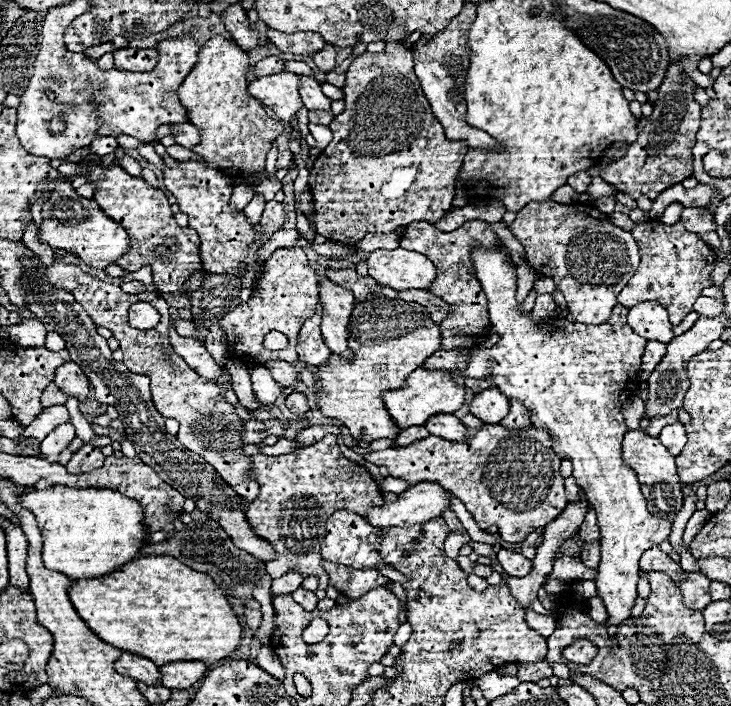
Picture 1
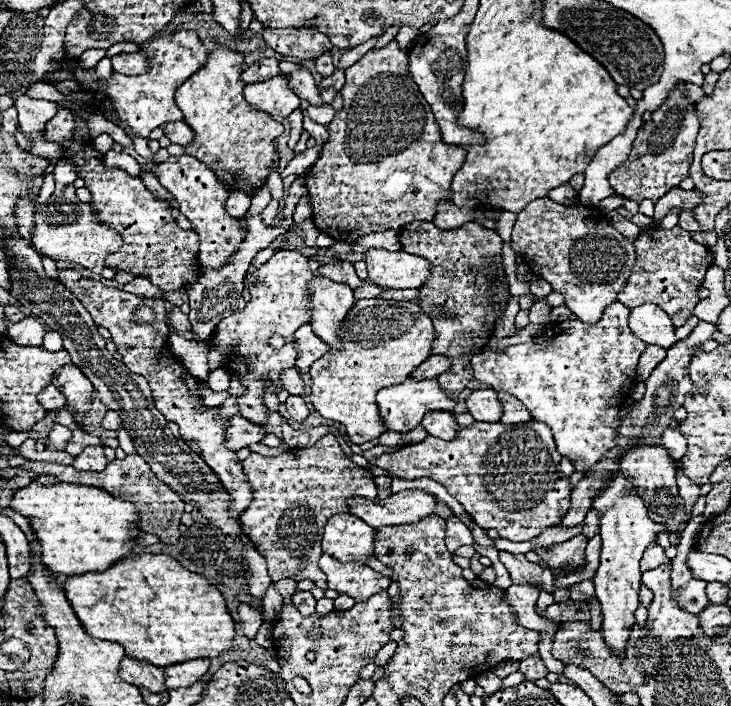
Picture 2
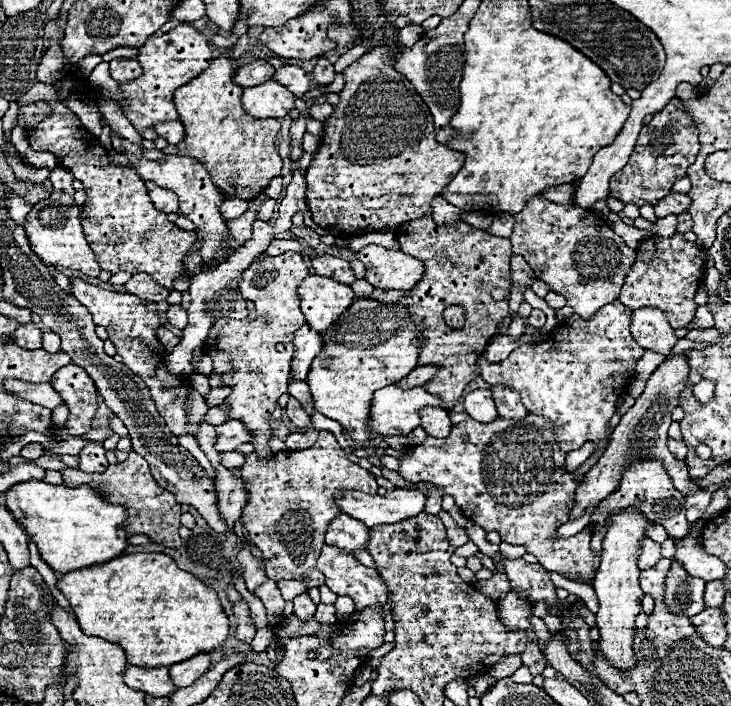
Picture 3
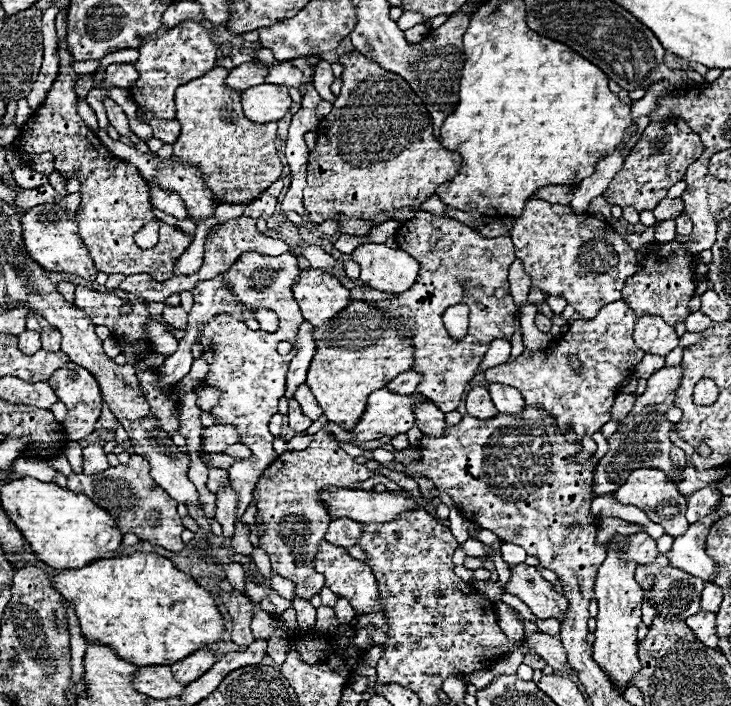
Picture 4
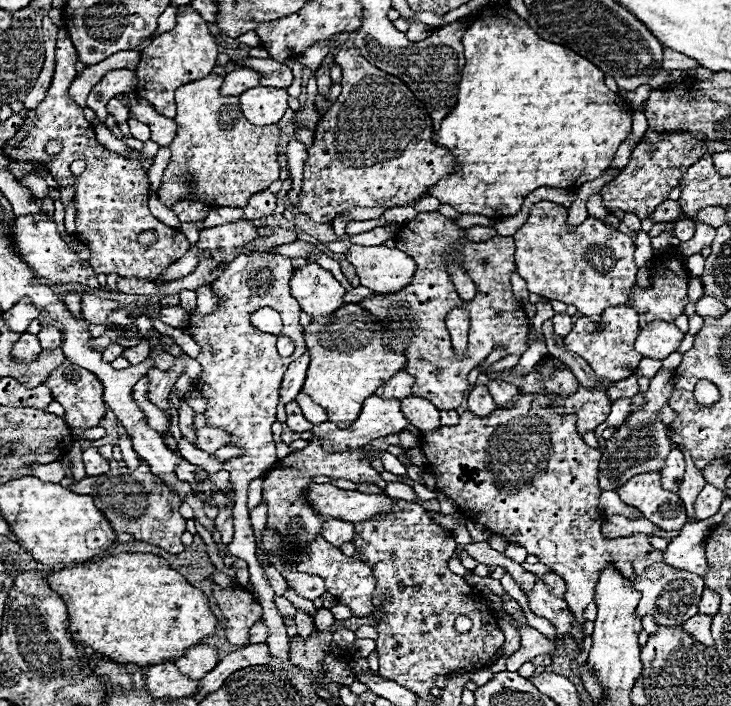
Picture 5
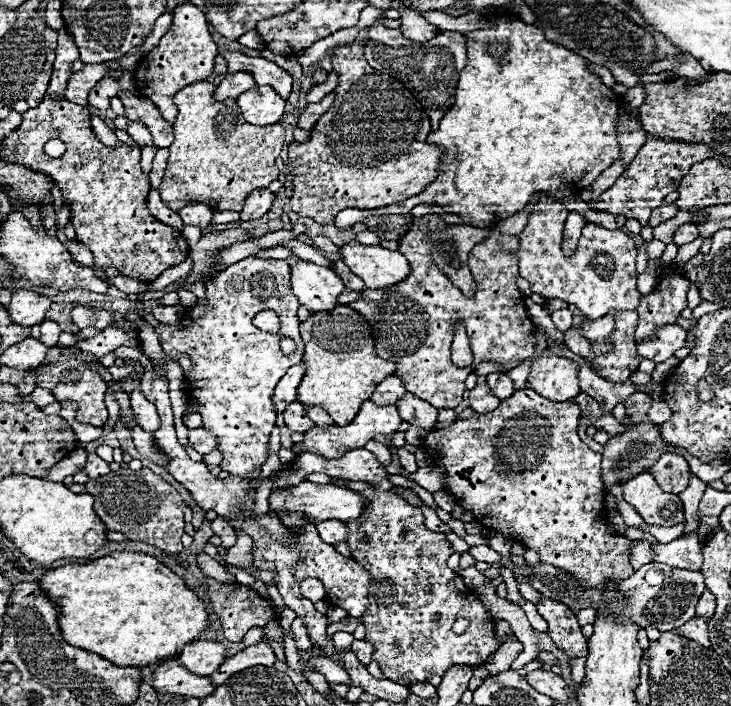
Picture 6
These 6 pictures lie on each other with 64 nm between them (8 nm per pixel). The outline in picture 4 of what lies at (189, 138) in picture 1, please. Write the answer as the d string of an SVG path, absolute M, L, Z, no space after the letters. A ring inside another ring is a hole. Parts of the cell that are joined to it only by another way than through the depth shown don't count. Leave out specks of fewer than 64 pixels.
M148 116L148 124L154 130L154 138L162 140L164 144L174 144L180 136L180 124L178 120L158 120Z

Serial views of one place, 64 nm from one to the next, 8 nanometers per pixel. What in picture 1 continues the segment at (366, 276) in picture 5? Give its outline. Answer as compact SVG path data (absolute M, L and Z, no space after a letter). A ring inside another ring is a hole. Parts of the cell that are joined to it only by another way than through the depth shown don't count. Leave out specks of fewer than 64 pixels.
M404 248L374 250L370 252L366 264L370 270L370 278L394 290L426 290L438 276L436 266L426 256L418 252L408 252Z

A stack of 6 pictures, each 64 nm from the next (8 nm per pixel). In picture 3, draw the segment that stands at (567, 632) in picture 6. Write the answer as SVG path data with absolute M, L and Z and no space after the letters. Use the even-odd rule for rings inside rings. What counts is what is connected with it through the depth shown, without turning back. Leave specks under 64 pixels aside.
M500 556L500 562L504 564L512 590L520 592L522 596L528 596L532 604L536 604L538 600L546 600L548 610L552 610L566 608L571 603L571 595L564 600L556 598L556 586L552 584L548 570L544 570L540 564L528 564L522 558L508 560L504 556Z

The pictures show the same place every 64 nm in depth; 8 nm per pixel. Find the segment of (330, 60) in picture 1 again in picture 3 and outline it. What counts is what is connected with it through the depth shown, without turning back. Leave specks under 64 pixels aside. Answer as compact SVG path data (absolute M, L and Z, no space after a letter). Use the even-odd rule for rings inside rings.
M320 58L314 66L314 78L318 82L318 86L324 86L324 84L330 84L334 80L334 68L332 68L332 62L328 58Z

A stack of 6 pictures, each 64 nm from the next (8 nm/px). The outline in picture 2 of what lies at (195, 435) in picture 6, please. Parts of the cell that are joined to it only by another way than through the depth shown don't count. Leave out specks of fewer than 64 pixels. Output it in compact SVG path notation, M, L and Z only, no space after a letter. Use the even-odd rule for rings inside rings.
M234 416L234 418L230 418L230 424L228 424L228 442L226 442L226 446L230 450L240 450L244 446L258 444L266 434L268 434L266 426L252 424L242 416Z

